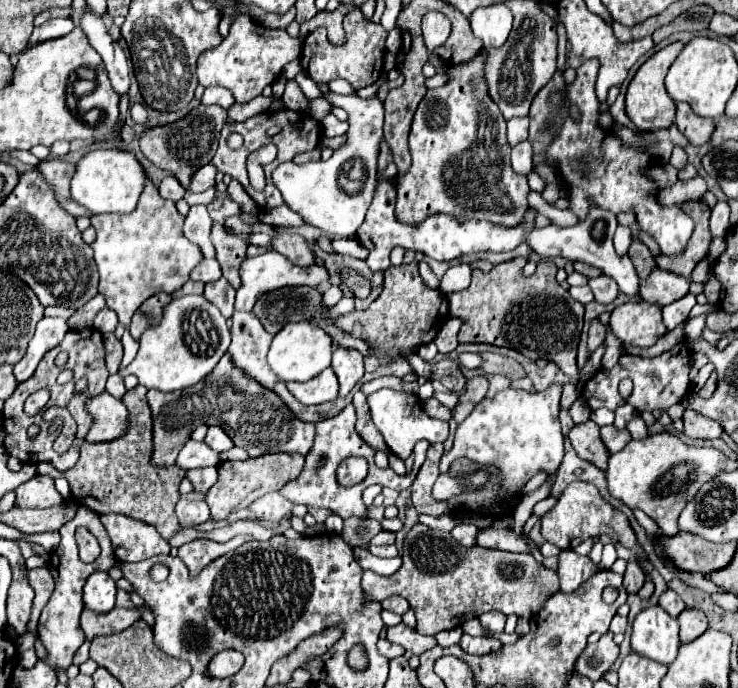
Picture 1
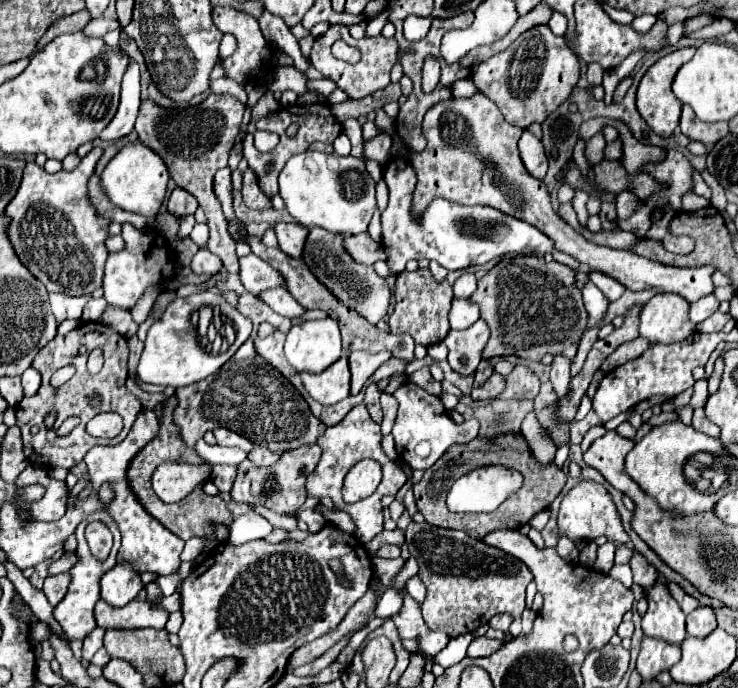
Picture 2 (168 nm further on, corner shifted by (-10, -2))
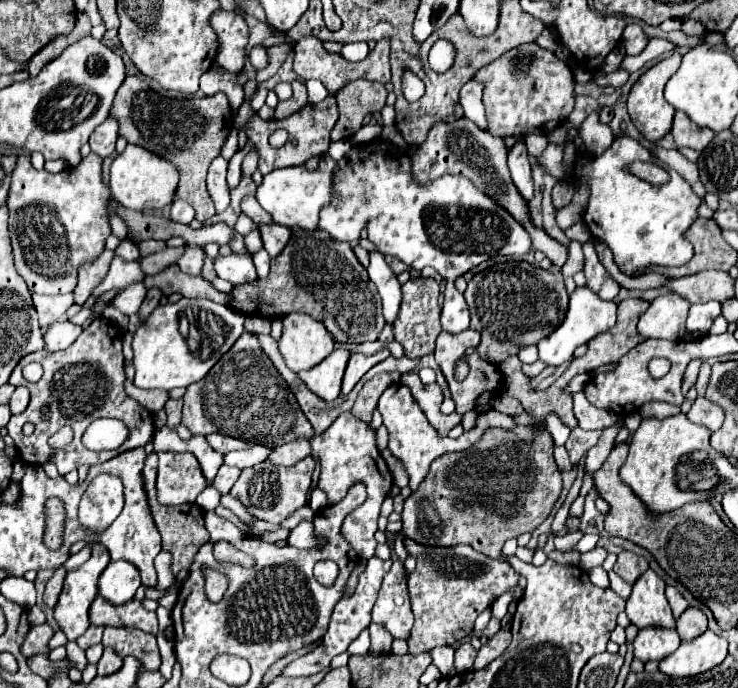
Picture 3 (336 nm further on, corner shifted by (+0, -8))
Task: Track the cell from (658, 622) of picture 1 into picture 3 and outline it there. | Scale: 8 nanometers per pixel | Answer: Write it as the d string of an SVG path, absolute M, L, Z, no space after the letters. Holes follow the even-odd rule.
M648 569L634 583L632 593L626 601L626 615L638 629L676 627L676 619L664 597L664 581L652 569Z

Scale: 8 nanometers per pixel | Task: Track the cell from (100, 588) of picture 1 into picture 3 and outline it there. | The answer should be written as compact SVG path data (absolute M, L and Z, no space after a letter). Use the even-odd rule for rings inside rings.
M126 561L110 563L98 581L98 593L112 605L122 605L130 601L140 587L140 577L134 565Z

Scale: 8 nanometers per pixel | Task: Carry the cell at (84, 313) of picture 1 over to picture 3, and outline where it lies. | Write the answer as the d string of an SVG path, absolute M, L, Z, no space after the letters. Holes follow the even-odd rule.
M104 249L98 261L94 261L94 265L84 265L84 269L78 271L78 285L74 289L74 301L78 305L84 305L86 299L92 295L92 291L104 281L112 259L114 259L114 251Z

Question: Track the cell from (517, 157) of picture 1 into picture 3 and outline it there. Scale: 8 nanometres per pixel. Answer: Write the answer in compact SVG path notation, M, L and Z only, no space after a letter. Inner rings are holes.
M518 139L510 153L508 153L508 167L512 173L512 181L518 187L520 195L524 195L524 199L532 199L534 195L534 181L532 181L532 167L528 161L528 149L524 139Z

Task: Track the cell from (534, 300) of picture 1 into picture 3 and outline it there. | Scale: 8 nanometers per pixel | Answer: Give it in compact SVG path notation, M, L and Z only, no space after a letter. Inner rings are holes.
M526 261L496 263L476 273L468 281L464 297L472 315L470 327L482 335L478 355L494 365L502 365L524 347L538 345L538 341L562 325L568 311L568 293L562 273L558 269L546 271Z

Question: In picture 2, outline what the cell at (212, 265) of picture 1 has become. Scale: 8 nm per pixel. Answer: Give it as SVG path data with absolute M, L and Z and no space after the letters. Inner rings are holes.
M200 249L194 259L192 259L192 271L194 273L208 273L208 275L216 275L220 271L222 263L220 263L220 257L212 255L208 249Z

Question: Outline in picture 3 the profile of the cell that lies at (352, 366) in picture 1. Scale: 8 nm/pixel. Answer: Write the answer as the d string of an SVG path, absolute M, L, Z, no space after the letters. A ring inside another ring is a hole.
M378 351L376 355L360 355L360 353L352 353L350 355L350 361L348 361L348 367L346 367L346 373L344 373L344 381L342 381L342 395L348 395L352 389L354 389L354 385L362 379L362 375L370 369L370 367L374 367L376 363L380 363L380 361L384 361L386 357L390 355L390 351Z

